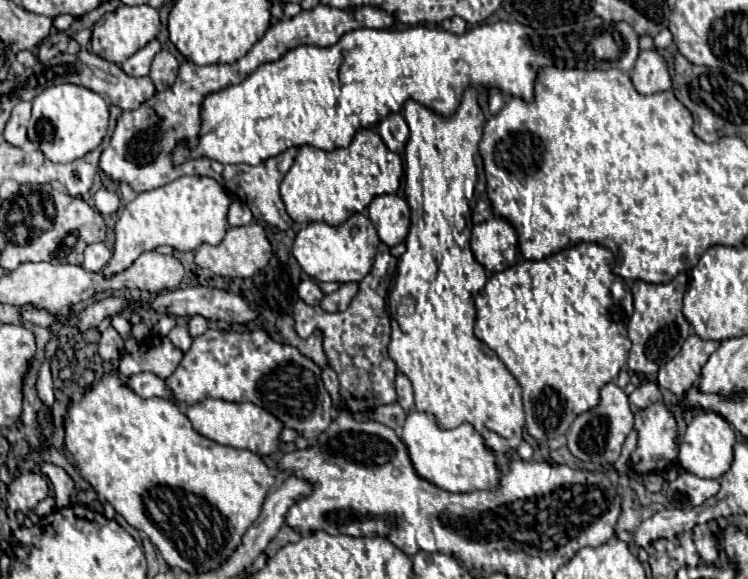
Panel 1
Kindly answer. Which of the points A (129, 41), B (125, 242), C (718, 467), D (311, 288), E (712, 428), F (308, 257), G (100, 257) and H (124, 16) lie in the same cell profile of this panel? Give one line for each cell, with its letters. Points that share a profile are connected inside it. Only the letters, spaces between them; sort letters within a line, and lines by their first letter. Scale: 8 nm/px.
A H
B
C E
D
F
G

